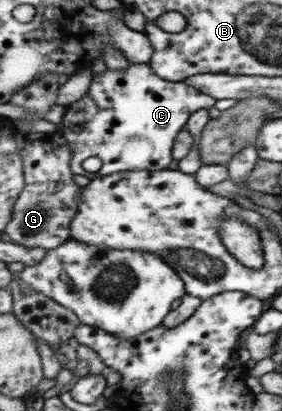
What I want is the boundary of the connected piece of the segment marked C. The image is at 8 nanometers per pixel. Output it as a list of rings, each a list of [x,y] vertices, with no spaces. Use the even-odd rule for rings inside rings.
[[[129,63],[121,70],[107,68],[99,74],[93,74],[89,90],[82,99],[65,107],[61,122],[63,137],[72,151],[70,169],[74,174],[85,175],[90,180],[108,176],[117,172],[147,170],[153,172],[168,169],[173,163],[172,150],[177,135],[186,128],[186,123],[199,109],[213,107],[216,100],[200,93],[193,86],[181,82],[164,81],[153,73],[148,64]],[[89,157],[98,157],[103,162],[101,169],[95,173],[87,172],[82,163]]]

